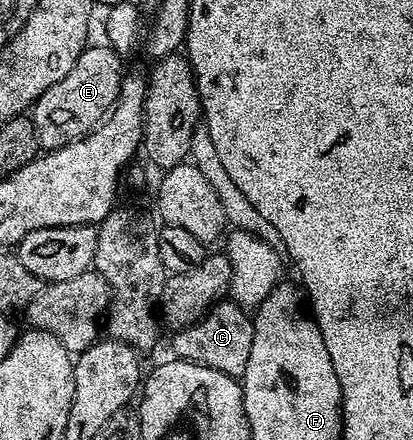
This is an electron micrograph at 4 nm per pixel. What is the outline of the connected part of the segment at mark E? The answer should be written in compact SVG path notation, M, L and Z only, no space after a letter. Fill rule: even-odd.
M93 43L84 49L84 52L78 58L78 62L74 62L74 70L70 70L70 74L66 74L66 78L62 78L62 82L54 82L54 86L50 86L50 90L43 92L36 103L32 105L30 119L32 125L36 128L41 149L61 148L70 142L81 140L89 132L93 132L99 126L100 121L116 105L116 100L120 96L120 87L126 75L124 64L120 61L123 60L121 53L107 43L95 44Z

